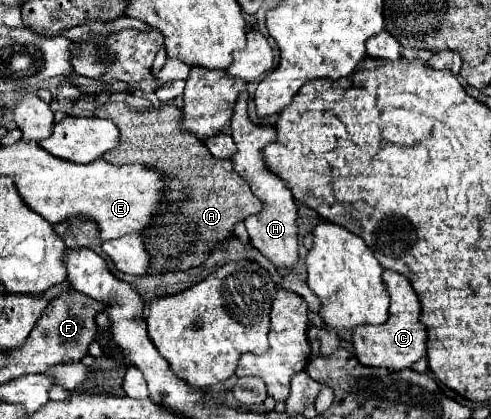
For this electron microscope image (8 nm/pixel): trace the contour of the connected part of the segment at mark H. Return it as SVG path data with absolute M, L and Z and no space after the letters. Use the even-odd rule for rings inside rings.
M244 92L238 98L234 116L232 116L232 138L238 148L238 152L232 156L232 164L234 164L234 170L248 182L252 194L264 204L262 212L252 214L244 220L246 230L250 234L250 242L254 248L258 248L274 266L284 266L290 270L298 262L298 224L296 224L298 206L292 192L286 188L286 182L278 178L274 172L270 172L270 168L264 164L264 158L262 158L264 146L276 140L276 130L272 126L256 126L248 120L246 98L248 98L248 92Z

